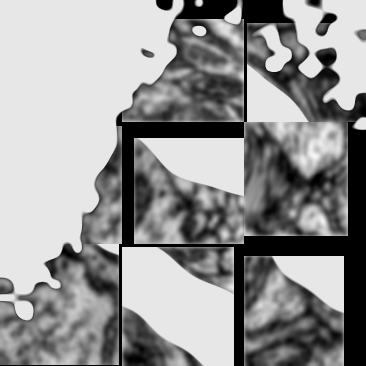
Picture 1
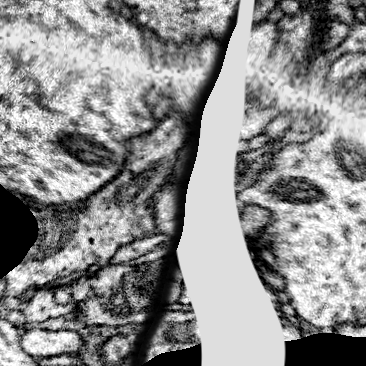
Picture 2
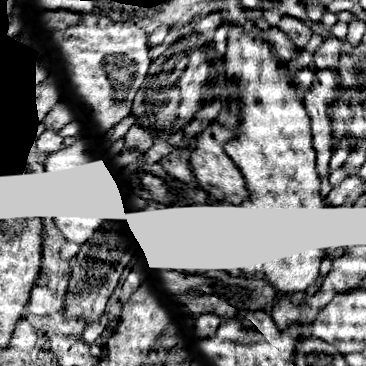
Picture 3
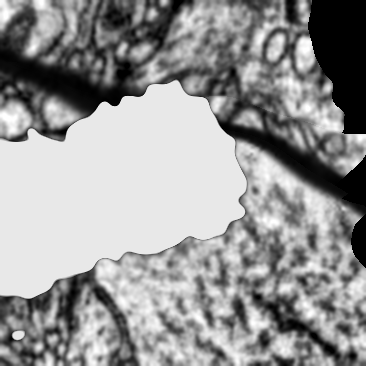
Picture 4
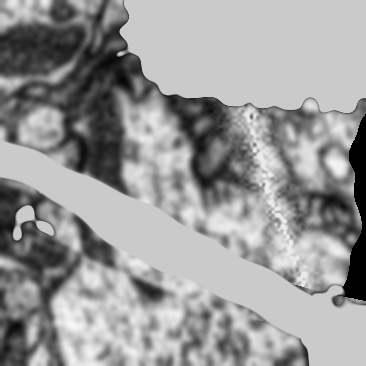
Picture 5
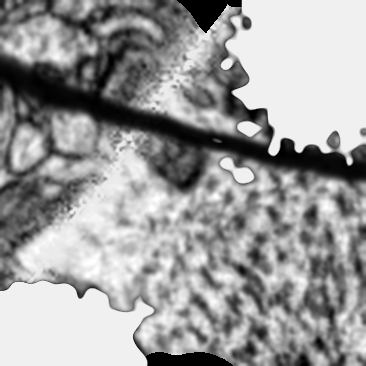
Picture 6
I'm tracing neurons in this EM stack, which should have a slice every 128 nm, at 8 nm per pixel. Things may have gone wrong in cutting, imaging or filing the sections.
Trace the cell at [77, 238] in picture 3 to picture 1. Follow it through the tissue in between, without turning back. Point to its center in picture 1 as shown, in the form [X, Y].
[314, 221]

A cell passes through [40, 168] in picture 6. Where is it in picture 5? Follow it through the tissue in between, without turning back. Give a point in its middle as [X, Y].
[69, 158]

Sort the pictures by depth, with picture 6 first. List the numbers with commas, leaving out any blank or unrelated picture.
6, 5, 4, 1, 2, 3

